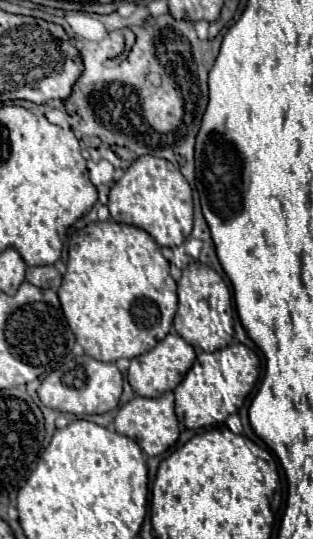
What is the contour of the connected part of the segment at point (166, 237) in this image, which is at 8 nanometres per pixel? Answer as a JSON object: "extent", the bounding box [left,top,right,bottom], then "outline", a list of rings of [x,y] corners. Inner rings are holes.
{"extent":[108,156,192,246],"outline":[[[154,156],[138,158],[114,184],[108,196],[110,216],[116,222],[146,230],[158,246],[180,246],[192,232],[192,190],[180,170]]]}

